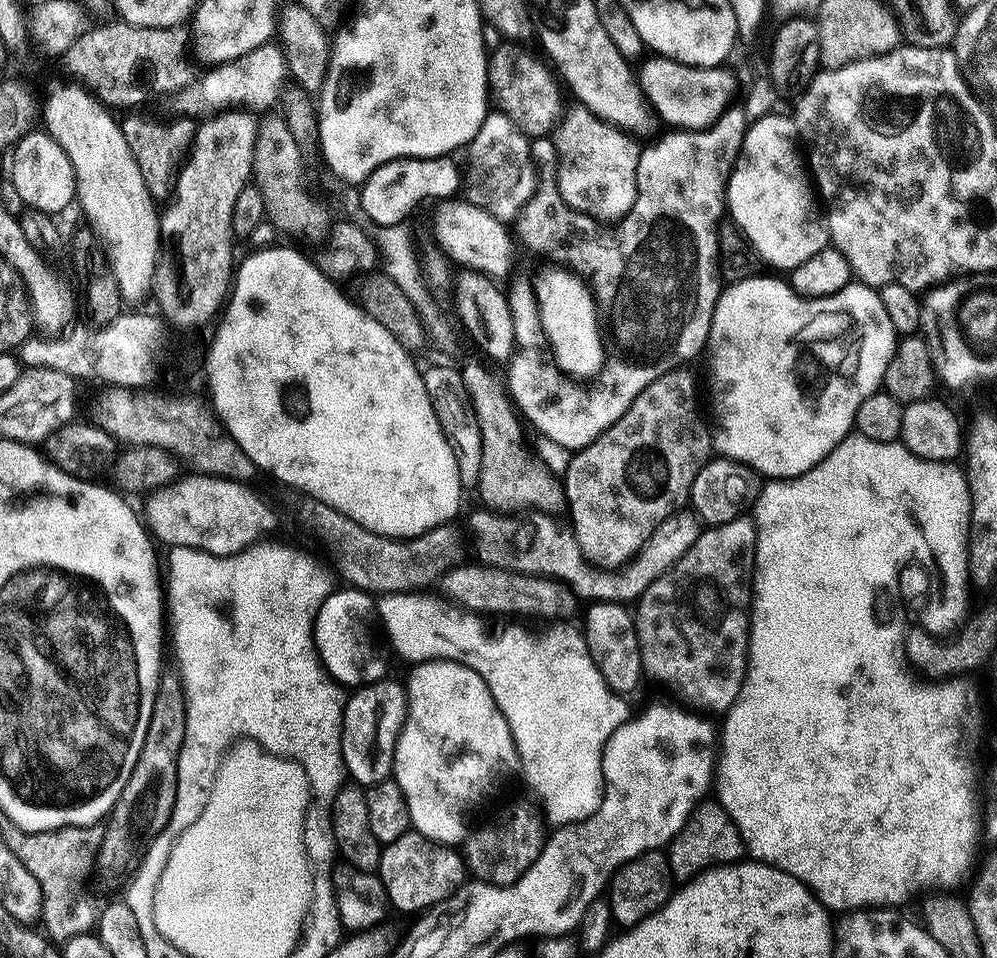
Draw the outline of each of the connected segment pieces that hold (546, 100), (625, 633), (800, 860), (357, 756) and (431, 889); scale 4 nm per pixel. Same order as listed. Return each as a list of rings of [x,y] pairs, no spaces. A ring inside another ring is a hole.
[[[505,48],[495,53],[488,63],[488,91],[495,107],[508,116],[525,136],[535,138],[547,132],[549,135],[562,116],[561,85],[557,77],[547,67],[544,69],[534,57]]]
[[[592,602],[587,608],[588,614],[584,618],[582,635],[590,650],[590,658],[594,658],[594,666],[598,666],[611,692],[625,694],[624,692],[634,691],[640,680],[642,681],[644,667],[633,613],[623,603]]]
[[[849,434],[833,452],[826,457],[818,466],[811,468],[802,476],[795,476],[786,480],[773,479],[761,491],[758,496],[758,507],[755,509],[754,523],[756,525],[756,567],[752,578],[752,606],[750,609],[750,627],[748,629],[748,659],[756,662],[761,660],[760,669],[757,670],[756,676],[749,675],[742,682],[740,693],[734,703],[731,711],[737,712],[740,717],[736,720],[732,732],[724,736],[724,745],[719,745],[718,759],[714,764],[714,796],[725,810],[730,814],[734,826],[738,826],[740,837],[744,843],[747,855],[753,861],[761,864],[768,864],[772,868],[785,872],[794,877],[799,884],[805,884],[812,895],[824,905],[825,908],[833,913],[847,913],[849,910],[867,910],[877,906],[900,906],[904,904],[911,896],[916,896],[919,892],[924,892],[927,888],[930,890],[956,890],[961,887],[960,876],[964,876],[964,868],[968,868],[968,856],[972,856],[972,828],[976,828],[976,812],[972,812],[972,772],[968,772],[968,760],[960,756],[960,748],[956,748],[956,740],[960,740],[960,708],[964,708],[964,700],[960,700],[960,684],[940,684],[940,688],[932,688],[932,684],[912,684],[908,676],[900,673],[900,664],[892,664],[892,644],[895,638],[895,627],[888,625],[886,628],[880,628],[880,620],[872,620],[872,596],[885,596],[888,601],[884,608],[886,618],[889,622],[895,621],[896,616],[904,616],[908,608],[916,612],[916,616],[924,616],[924,624],[928,628],[936,628],[936,632],[944,632],[944,628],[952,628],[956,620],[960,620],[960,612],[964,612],[964,539],[963,531],[968,524],[968,504],[972,501],[968,493],[968,482],[963,471],[956,469],[957,465],[952,462],[941,462],[938,460],[923,460],[915,456],[909,448],[905,448],[903,443],[878,444],[865,436],[859,434]],[[836,660],[856,660],[848,668],[848,673],[839,680],[840,664]],[[868,692],[870,698],[864,700],[862,694]],[[884,784],[904,784],[904,788],[884,788]]]
[[[391,680],[365,687],[345,705],[344,734],[340,737],[342,764],[348,767],[357,785],[371,790],[393,775],[392,763],[396,757],[396,743],[408,714],[406,688]]]
[[[410,830],[405,834],[403,842],[387,845],[380,857],[378,879],[388,891],[387,903],[392,903],[400,912],[427,913],[427,908],[450,899],[466,877],[466,865],[459,851],[421,840],[419,832]]]

